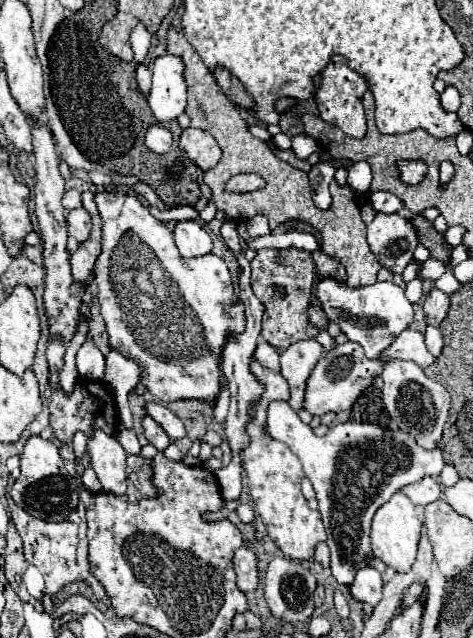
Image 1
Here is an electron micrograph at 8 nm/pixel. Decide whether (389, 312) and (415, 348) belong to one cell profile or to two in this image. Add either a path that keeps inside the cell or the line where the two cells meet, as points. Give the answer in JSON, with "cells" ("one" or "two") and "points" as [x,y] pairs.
{"cells":"two","points":[[381,358],[391,347],[391,344],[394,344],[395,338],[403,330],[411,326]]}

